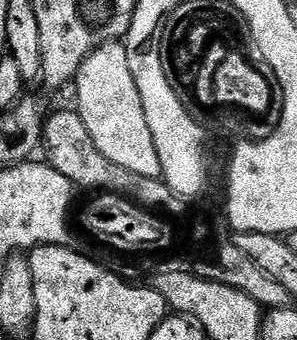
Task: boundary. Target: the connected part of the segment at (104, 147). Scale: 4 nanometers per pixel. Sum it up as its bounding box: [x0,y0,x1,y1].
[74,43,162,178]

